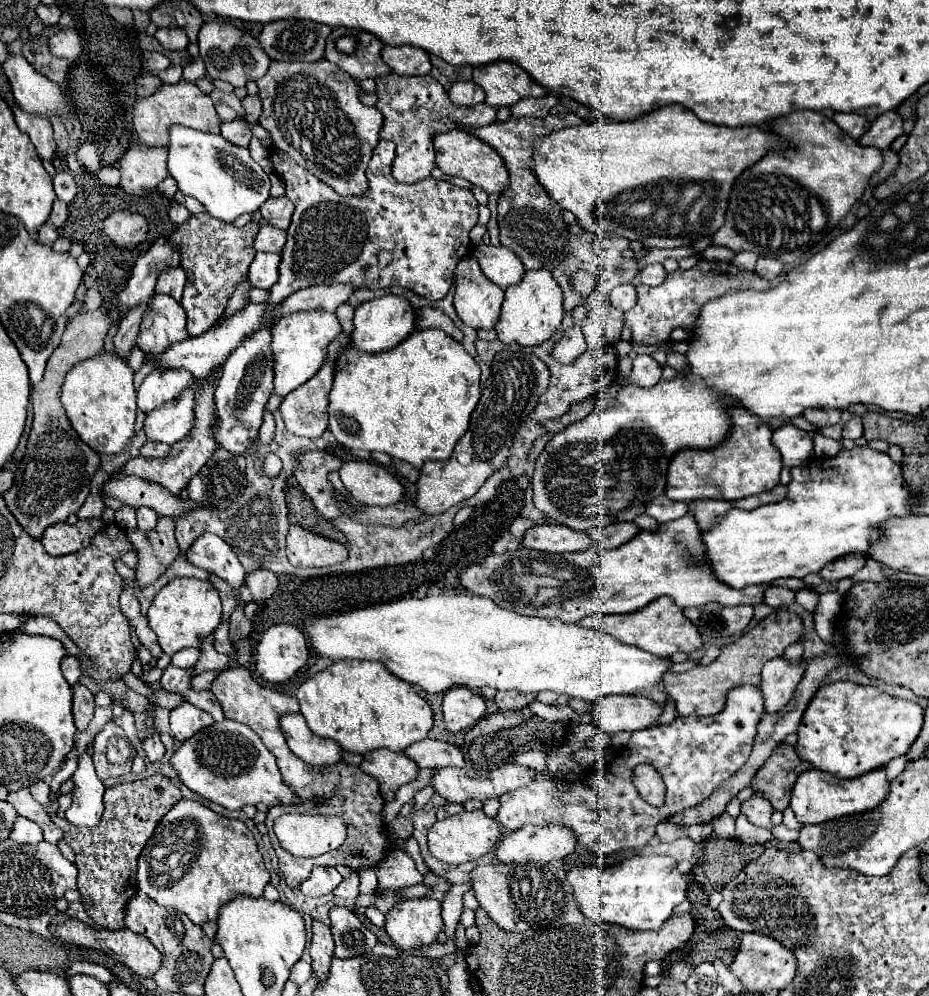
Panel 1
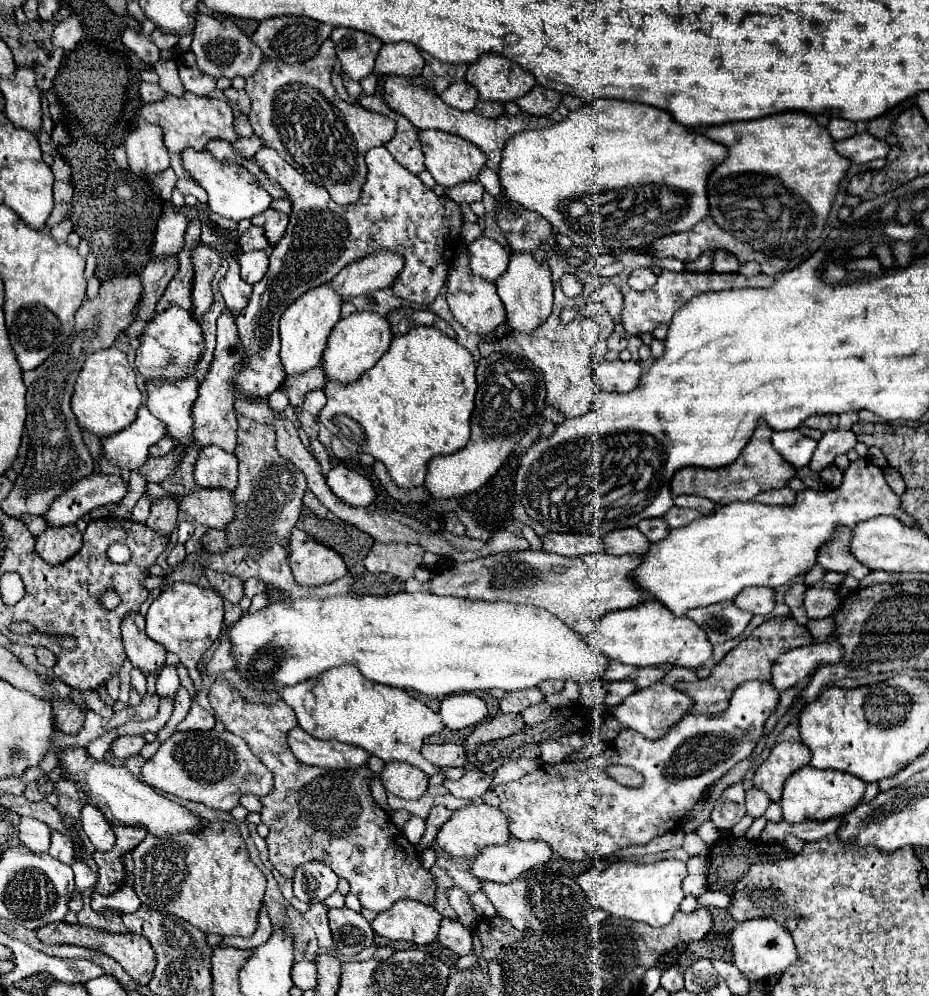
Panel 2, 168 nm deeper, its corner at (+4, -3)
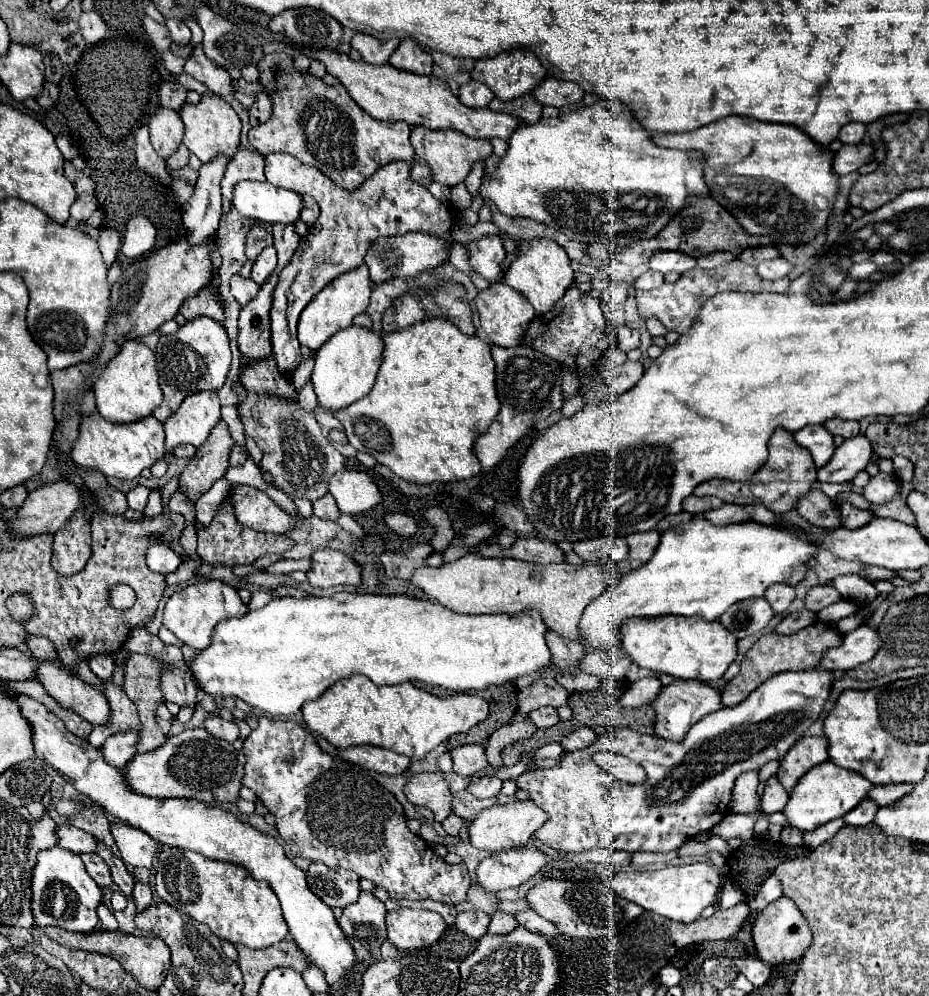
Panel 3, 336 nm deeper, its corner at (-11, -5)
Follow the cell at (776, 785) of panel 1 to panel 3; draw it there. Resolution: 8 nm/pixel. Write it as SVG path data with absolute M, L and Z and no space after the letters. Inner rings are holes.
M805 736L801 738L781 760L777 778L787 792L793 790L797 780L817 764L829 760L827 738L825 736Z

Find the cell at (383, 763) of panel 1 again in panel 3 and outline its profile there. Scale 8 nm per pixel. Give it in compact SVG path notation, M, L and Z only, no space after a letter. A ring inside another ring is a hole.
M417 774L405 786L405 796L415 806L427 806L433 812L435 822L443 822L451 814L451 808L453 808L451 806L453 794L445 778L441 778L441 774ZM419 790L429 790L431 796L423 796L425 792L419 792Z

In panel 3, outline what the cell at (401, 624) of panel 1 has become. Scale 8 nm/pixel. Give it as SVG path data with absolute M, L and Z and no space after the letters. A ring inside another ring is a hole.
M339 592L329 598L273 598L267 606L251 610L241 618L221 620L211 636L211 644L199 650L189 664L195 684L221 698L239 698L271 716L291 716L309 700L317 700L337 680L363 674L377 686L417 680L451 692L485 690L519 676L539 672L551 662L545 644L547 626L535 610L521 614L457 614L439 602L407 596L375 596Z

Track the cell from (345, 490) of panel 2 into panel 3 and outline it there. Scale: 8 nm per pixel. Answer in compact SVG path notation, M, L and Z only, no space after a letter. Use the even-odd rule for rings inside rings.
M355 470L333 474L329 480L329 494L335 498L339 510L351 516L371 510L381 500L371 476L367 472Z

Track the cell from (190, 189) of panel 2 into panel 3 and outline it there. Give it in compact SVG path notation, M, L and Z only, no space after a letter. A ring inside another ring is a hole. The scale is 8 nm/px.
M239 148L235 160L229 162L229 176L221 180L221 192L223 198L233 196L233 186L241 180L265 180L263 174L263 156L257 152L247 152L245 148Z

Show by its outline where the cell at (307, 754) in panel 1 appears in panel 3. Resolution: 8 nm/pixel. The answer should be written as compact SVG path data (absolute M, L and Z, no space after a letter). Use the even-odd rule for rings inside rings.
M359 746L349 750L339 750L339 752L345 760L387 776L403 774L411 766L411 758L407 760L407 756L403 754L397 754L385 748L375 748L375 746Z

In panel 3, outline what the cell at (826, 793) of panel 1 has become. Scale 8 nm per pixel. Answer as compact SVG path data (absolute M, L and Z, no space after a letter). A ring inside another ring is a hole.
M827 760L827 762L811 768L807 774L803 774L799 784L789 794L789 802L783 810L783 814L787 816L787 822L791 826L795 826L803 832L811 832L817 826L851 812L861 800L867 798L867 792L871 786L873 784L867 778L859 776L857 772L845 770L837 764L833 764L831 760Z

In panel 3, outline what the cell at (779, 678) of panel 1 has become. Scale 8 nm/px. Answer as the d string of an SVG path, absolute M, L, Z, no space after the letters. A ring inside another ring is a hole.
M859 626L843 638L839 648L831 648L825 652L819 666L827 670L851 670L859 664L869 662L879 652L879 634L869 626Z

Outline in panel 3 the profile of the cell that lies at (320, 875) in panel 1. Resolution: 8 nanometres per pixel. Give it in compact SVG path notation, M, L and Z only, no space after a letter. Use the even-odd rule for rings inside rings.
M313 862L305 874L311 892L331 908L345 908L361 894L359 876L353 870L329 868L321 862Z

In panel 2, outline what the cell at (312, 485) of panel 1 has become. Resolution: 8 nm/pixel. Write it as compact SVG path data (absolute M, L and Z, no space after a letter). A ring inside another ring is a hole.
M306 490L306 494L304 494L304 506L308 506L312 512L316 512L318 516L326 516L328 514L328 510L322 506L322 502L310 492L310 490Z

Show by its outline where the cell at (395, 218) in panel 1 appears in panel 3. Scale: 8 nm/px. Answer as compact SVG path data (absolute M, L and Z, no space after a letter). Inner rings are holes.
M283 152L265 156L265 176L271 184L291 188L299 194L309 194L321 208L317 222L309 228L307 236L301 238L301 244L291 262L281 270L279 284L273 292L271 344L279 372L283 372L283 376L293 374L303 358L297 340L299 314L309 304L309 300L333 278L363 264L363 256L373 240L383 236L399 236L405 232L427 232L445 238L451 230L455 222L451 208L445 202L437 200L425 186L411 180L409 168L409 164L391 162L387 166L381 166L367 182L349 192L337 186L317 168L301 164L291 154ZM283 294L287 296L287 328L283 328Z

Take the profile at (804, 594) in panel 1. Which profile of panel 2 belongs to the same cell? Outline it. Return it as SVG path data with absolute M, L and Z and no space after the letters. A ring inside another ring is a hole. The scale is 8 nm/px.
M812 586L806 590L804 606L806 606L808 618L828 618L832 616L838 604L840 604L840 598L836 590L822 588L822 586Z

